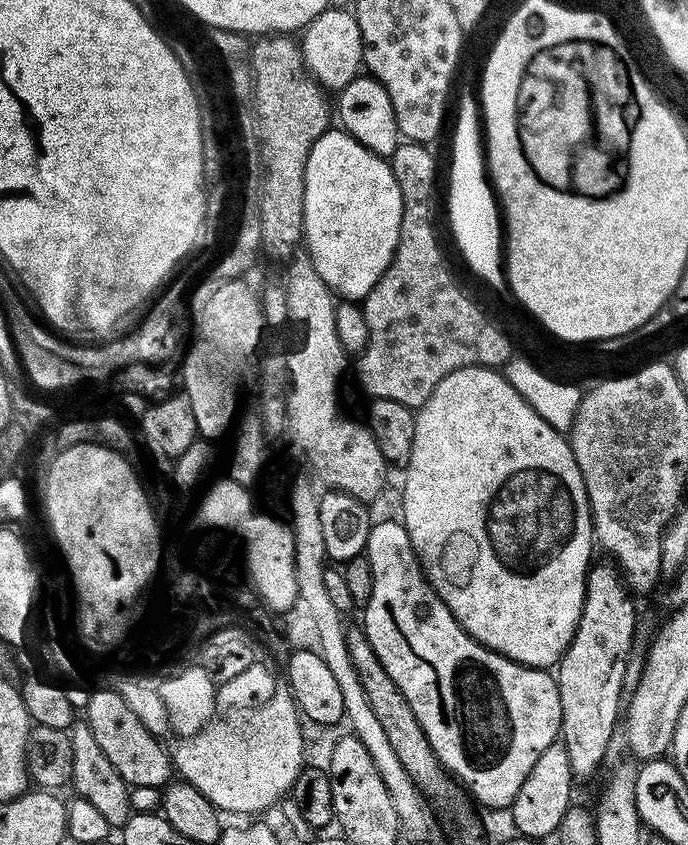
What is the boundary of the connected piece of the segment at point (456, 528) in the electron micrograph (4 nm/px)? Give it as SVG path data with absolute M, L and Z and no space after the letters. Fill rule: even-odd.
M463 368L462 370L454 370L454 374L446 374L446 378L442 378L442 382L438 382L438 386L434 390L434 394L430 394L430 398L415 413L416 425L414 426L413 449L410 450L409 458L406 463L404 472L404 516L402 515L402 523L404 529L408 532L408 537L412 543L412 548L416 551L416 556L420 559L420 567L423 568L425 576L432 583L432 589L442 598L442 602L448 604L448 608L454 614L454 618L461 626L467 630L470 635L476 639L482 646L486 646L490 650L494 650L498 654L502 654L506 658L510 658L519 664L525 664L527 668L543 668L551 669L553 666L559 665L561 656L570 646L570 642L576 633L579 618L582 617L584 604L584 596L587 593L587 578L592 559L592 544L594 548L594 529L592 527L592 508L588 505L588 491L584 485L582 478L582 470L578 466L578 462L572 453L572 445L562 435L558 429L552 428L546 421L541 418L534 409L532 409L526 398L522 398L518 394L518 390L511 385L503 371L494 368ZM520 468L546 468L552 470L554 474L558 474L568 486L570 486L570 494L574 498L574 506L576 506L576 528L574 528L574 536L572 542L560 552L560 556L556 560L552 560L548 566L544 566L542 572L538 572L532 578L520 578L514 576L510 572L506 572L496 558L492 556L492 550L488 546L486 534L484 534L484 504L490 500L490 496L494 494L494 490L500 486L500 482L512 474L514 470Z

